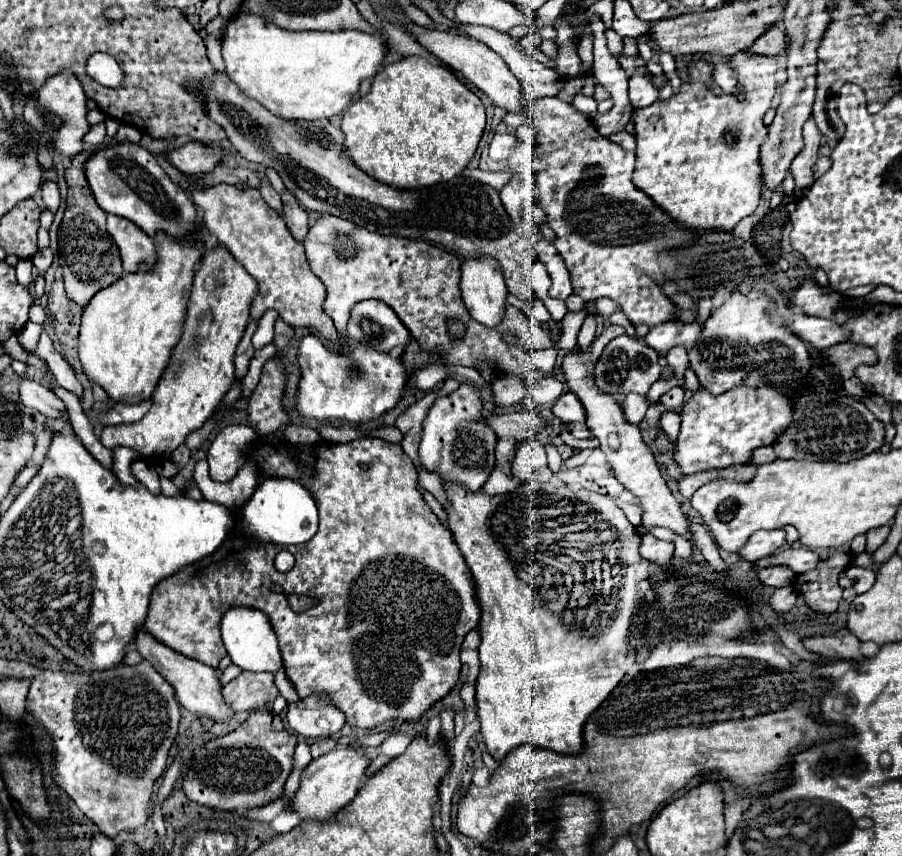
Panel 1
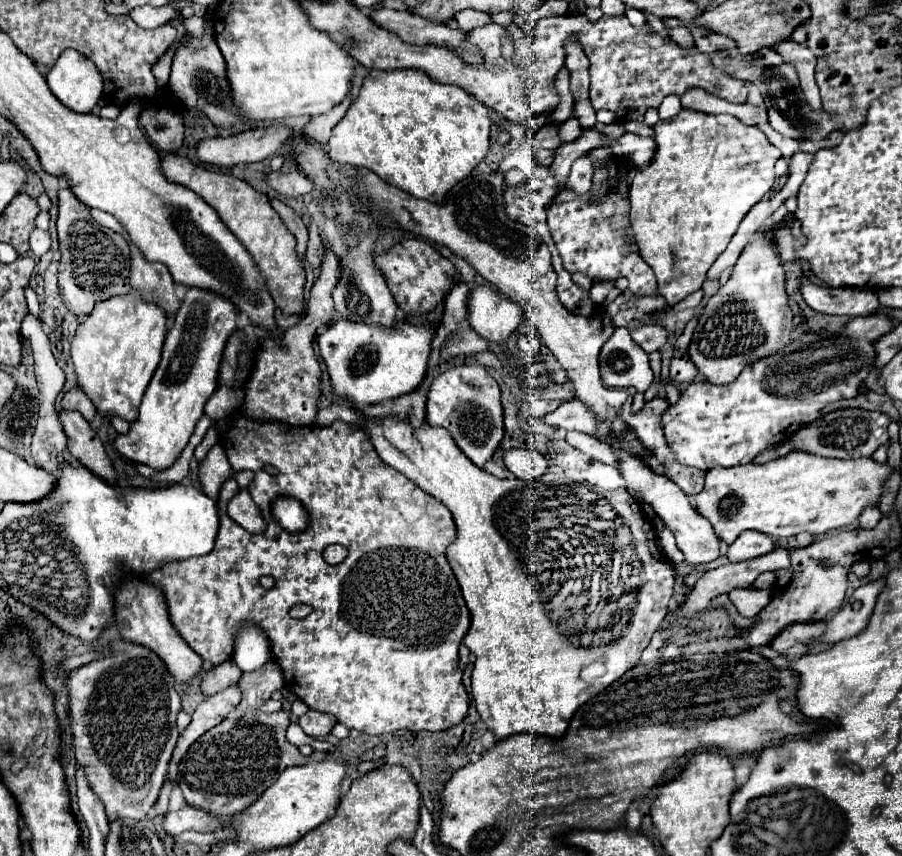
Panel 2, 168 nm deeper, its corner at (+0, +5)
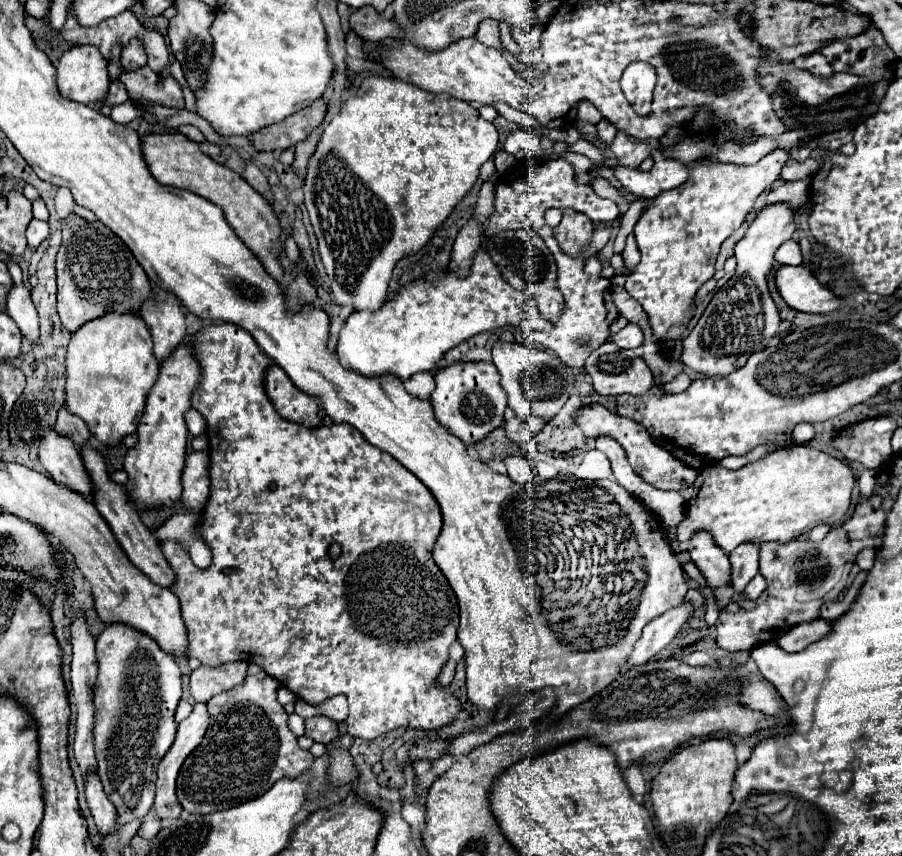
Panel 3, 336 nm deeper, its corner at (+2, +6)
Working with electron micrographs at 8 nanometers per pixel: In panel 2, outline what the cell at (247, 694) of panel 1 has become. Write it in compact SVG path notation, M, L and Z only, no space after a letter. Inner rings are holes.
M238 685L234 687L228 687L224 689L222 693L216 693L214 697L206 697L198 707L196 711L192 713L192 721L190 725L180 733L178 737L178 743L176 743L176 749L172 753L172 759L170 759L170 767L168 767L168 779L174 781L176 777L176 767L180 763L180 759L184 757L184 753L188 751L188 747L198 739L202 737L206 731L210 731L214 725L222 723L226 713L230 713L230 709L234 709L234 705L238 705L242 693L238 693Z

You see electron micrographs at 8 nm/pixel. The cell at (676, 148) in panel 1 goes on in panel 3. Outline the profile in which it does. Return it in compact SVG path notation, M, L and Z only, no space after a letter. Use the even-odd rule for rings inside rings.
M772 150L760 162L748 166L726 164L704 156L688 164L690 176L684 184L648 200L634 226L642 260L626 278L626 292L646 310L656 340L664 340L672 324L682 324L692 318L686 316L690 302L696 290L714 276L720 244L742 226L756 198L780 176L786 160L788 154L784 150Z

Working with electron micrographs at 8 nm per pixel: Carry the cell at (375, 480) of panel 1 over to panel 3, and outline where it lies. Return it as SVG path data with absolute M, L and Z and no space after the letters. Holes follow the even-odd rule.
M214 324L204 326L196 336L196 358L202 366L202 382L200 388L192 394L192 406L204 414L208 422L208 442L210 442L210 500L202 512L200 536L212 550L212 564L202 570L192 564L188 552L174 544L164 542L162 552L168 560L170 568L176 574L172 582L172 592L180 600L182 618L188 630L188 656L198 658L206 666L220 666L234 660L254 662L262 666L270 676L274 676L282 686L294 692L300 700L318 706L324 700L346 694L348 698L348 718L344 724L348 726L348 734L364 740L374 740L396 728L418 728L418 730L438 730L456 720L460 712L460 700L450 692L448 686L440 686L438 674L448 662L448 650L456 642L458 630L458 600L454 590L450 588L446 576L436 566L432 558L432 548L436 538L442 532L442 512L428 488L412 476L400 462L392 460L386 452L368 444L362 434L350 424L330 424L306 428L294 422L280 418L274 410L270 398L264 392L264 372L272 364L272 360L260 350L254 338L240 326L234 324ZM340 544L342 556L338 560L330 560L326 546Z

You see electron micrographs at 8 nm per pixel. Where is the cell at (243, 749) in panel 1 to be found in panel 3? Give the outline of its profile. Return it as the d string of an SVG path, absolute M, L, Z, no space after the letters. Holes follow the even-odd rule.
M250 664L248 676L240 686L208 702L208 710L214 712L212 724L178 774L176 794L184 810L190 814L212 814L234 808L268 792L276 780L300 776L312 766L314 756L296 744L296 736L286 726L288 714L276 700L278 688L280 684L272 676L258 664Z

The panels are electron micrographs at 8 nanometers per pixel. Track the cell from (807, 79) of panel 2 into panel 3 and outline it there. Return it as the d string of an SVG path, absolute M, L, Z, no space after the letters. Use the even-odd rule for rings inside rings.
M812 52L812 56L804 56L804 68L818 74L818 76L830 76L832 74L828 60L820 52Z

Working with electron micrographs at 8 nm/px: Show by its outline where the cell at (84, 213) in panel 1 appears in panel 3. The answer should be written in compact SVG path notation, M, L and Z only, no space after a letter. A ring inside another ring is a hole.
M70 214L64 220L62 228L62 244L56 258L56 274L58 274L58 314L62 324L74 332L88 320L102 316L104 312L132 312L138 314L140 304L150 296L150 282L142 266L136 262L128 246L110 230L110 228L88 228L88 222L76 214Z

